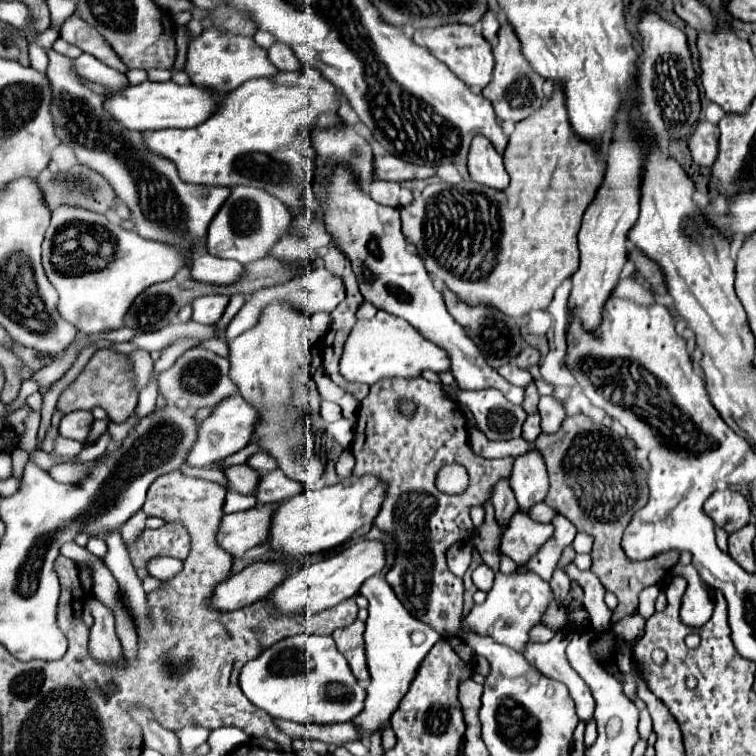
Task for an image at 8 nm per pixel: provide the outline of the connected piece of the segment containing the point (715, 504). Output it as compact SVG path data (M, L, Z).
M731 488L715 490L705 502L705 512L729 534L743 528L751 520L751 510L745 496Z

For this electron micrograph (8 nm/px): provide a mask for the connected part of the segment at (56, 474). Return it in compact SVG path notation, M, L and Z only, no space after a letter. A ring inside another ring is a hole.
M85 462L85 464L57 464L57 466L53 466L47 472L49 472L49 476L53 480L69 484L69 482L81 480L81 476L85 476L85 472L89 472L91 464L95 464L95 462Z

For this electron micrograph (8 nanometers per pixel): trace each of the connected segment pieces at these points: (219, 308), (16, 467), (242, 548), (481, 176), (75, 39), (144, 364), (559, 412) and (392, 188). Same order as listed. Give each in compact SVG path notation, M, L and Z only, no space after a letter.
M201 296L193 300L193 320L199 324L217 324L229 304L229 296Z
M21 448L13 450L13 476L15 478L19 478L21 472L23 472L23 468L25 468L25 462L27 462L25 456L29 456L25 450L21 450Z
M267 506L225 514L217 530L217 544L233 558L241 558L249 548L267 540L271 514L275 508L277 506Z
M477 136L477 140L473 140L471 144L467 168L471 180L479 184L485 184L495 190L505 190L509 186L509 174L505 170L503 158L495 152L493 144L489 144L489 140L485 140L483 136Z
M71 14L63 22L63 26L61 26L61 38L67 40L69 44L75 44L83 52L95 56L103 64L107 64L107 66L123 72L123 74L127 72L125 64L113 52L113 48L109 48L109 44L105 42L105 38L95 28L91 28L89 24L85 24L85 20L81 20L77 14Z
M137 350L131 353L129 360L133 364L133 371L137 374L137 390L141 390L153 374L154 362L150 353L145 350Z
M541 396L539 400L539 414L541 414L541 430L555 432L565 418L565 406L553 396Z
M373 180L371 182L371 198L383 206L395 206L401 208L405 204L409 204L409 200L413 200L411 190L403 188L401 184L393 184L393 182L381 182L381 180Z

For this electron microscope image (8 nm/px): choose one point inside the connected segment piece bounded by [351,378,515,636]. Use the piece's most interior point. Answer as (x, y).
(406, 455)

